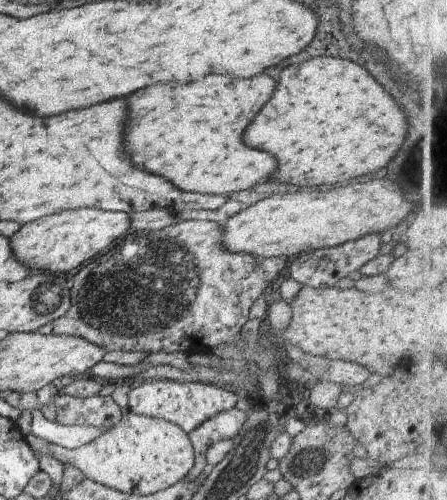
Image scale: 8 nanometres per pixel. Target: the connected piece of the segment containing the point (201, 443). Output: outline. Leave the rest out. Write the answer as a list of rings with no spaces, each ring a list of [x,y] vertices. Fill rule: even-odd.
[[[234,408],[211,417],[188,433],[193,447],[193,468],[188,472],[188,480],[196,478],[206,466],[205,452],[208,446],[218,440],[231,438],[242,428],[245,420],[245,413]]]

